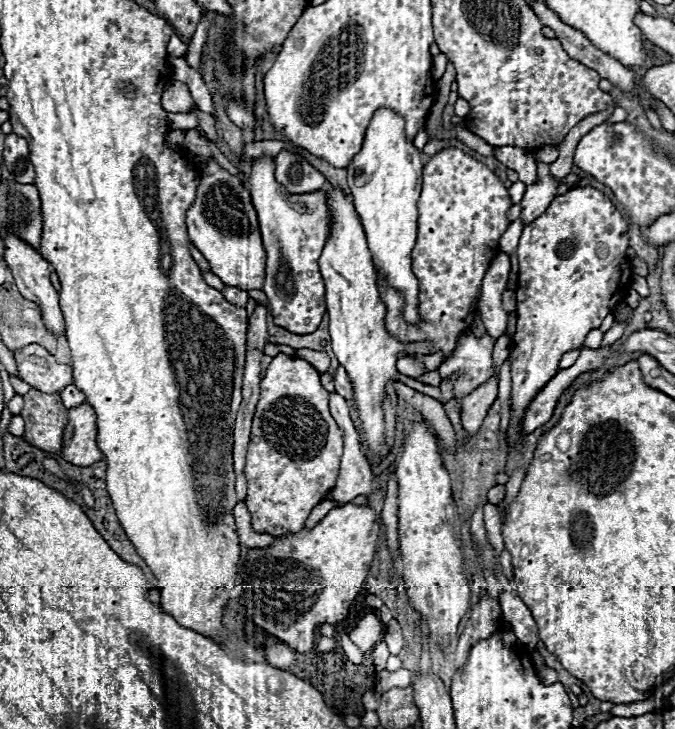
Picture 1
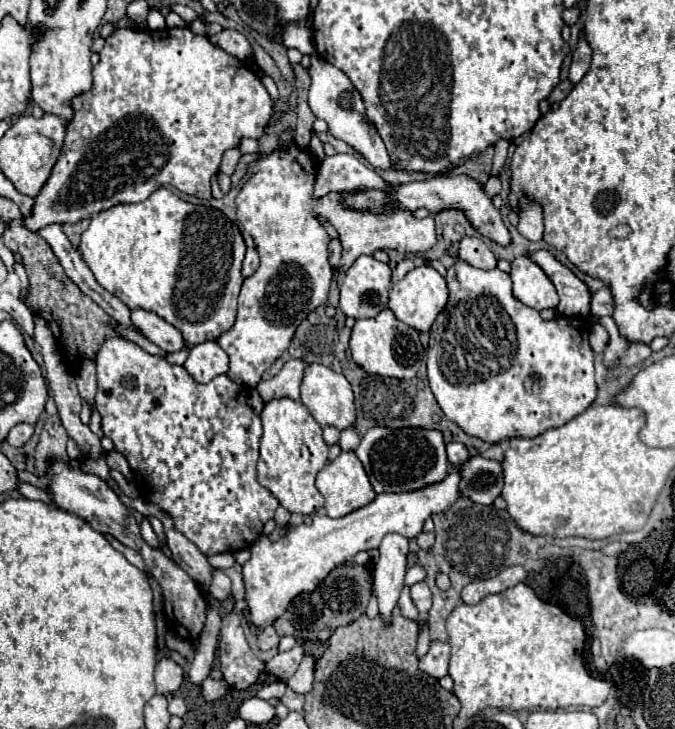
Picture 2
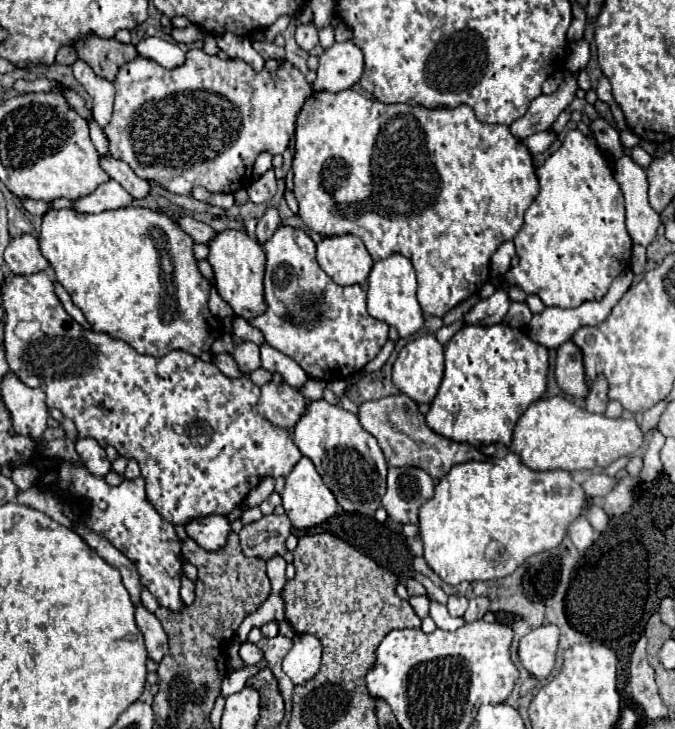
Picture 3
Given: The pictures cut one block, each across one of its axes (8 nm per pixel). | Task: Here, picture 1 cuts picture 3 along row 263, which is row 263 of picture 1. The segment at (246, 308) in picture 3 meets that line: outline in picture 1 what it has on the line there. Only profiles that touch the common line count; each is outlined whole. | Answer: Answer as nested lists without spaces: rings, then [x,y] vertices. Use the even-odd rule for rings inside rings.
[[[210,166],[208,176],[202,176],[200,186],[196,188],[196,198],[186,212],[186,228],[194,246],[210,262],[210,270],[220,276],[224,284],[240,290],[262,288],[266,252],[252,198],[238,176],[232,176],[220,166]]]

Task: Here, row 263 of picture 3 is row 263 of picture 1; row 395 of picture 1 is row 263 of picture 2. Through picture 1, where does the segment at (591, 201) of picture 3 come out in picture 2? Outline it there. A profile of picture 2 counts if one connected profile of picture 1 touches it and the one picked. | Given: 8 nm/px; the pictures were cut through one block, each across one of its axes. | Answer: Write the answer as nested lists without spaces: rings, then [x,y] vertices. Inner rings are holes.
[[[518,256],[512,262],[510,270],[512,282],[514,282],[514,296],[534,308],[534,310],[544,310],[544,308],[556,308],[558,306],[558,294],[556,288],[552,286],[550,278],[532,262],[530,256]]]

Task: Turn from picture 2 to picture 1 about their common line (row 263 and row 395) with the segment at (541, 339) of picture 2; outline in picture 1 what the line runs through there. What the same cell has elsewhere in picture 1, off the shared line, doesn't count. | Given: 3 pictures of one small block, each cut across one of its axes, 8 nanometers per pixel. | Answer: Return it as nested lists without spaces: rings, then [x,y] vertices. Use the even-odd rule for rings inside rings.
[[[466,332],[458,340],[452,356],[440,364],[438,372],[444,380],[460,372],[460,378],[454,384],[454,398],[458,402],[492,376],[492,346],[494,342],[488,334],[474,338],[474,334]]]

